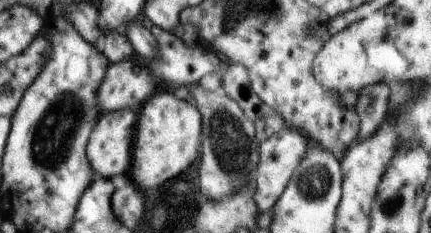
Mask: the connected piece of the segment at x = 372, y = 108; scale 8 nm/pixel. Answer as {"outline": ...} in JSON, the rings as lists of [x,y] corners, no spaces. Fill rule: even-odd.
{"outline":[[[384,82],[372,84],[372,86],[367,86],[359,91],[359,100],[355,111],[360,116],[361,129],[354,144],[372,138],[376,134],[380,124],[384,122],[384,116],[387,116],[389,93],[390,90]]]}

